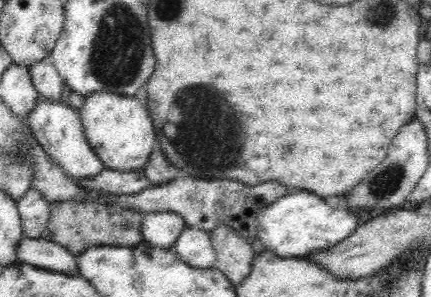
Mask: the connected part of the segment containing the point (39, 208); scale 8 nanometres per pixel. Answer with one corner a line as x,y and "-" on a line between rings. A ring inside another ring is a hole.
30,188
24,197
16,202
16,206
23,235
30,239
40,238
50,218
50,205
46,202
46,198

